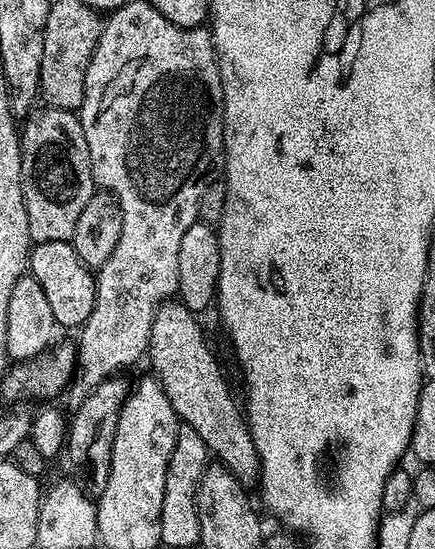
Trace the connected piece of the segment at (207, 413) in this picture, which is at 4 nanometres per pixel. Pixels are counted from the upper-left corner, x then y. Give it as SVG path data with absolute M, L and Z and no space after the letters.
M181 302L162 304L152 318L152 334L148 361L154 367L153 375L162 383L172 410L176 410L182 424L192 426L204 438L207 453L223 468L227 468L243 486L259 479L262 464L258 461L252 442L250 425L243 409L234 401L230 386L214 358L214 352L202 333L202 324L195 313Z

